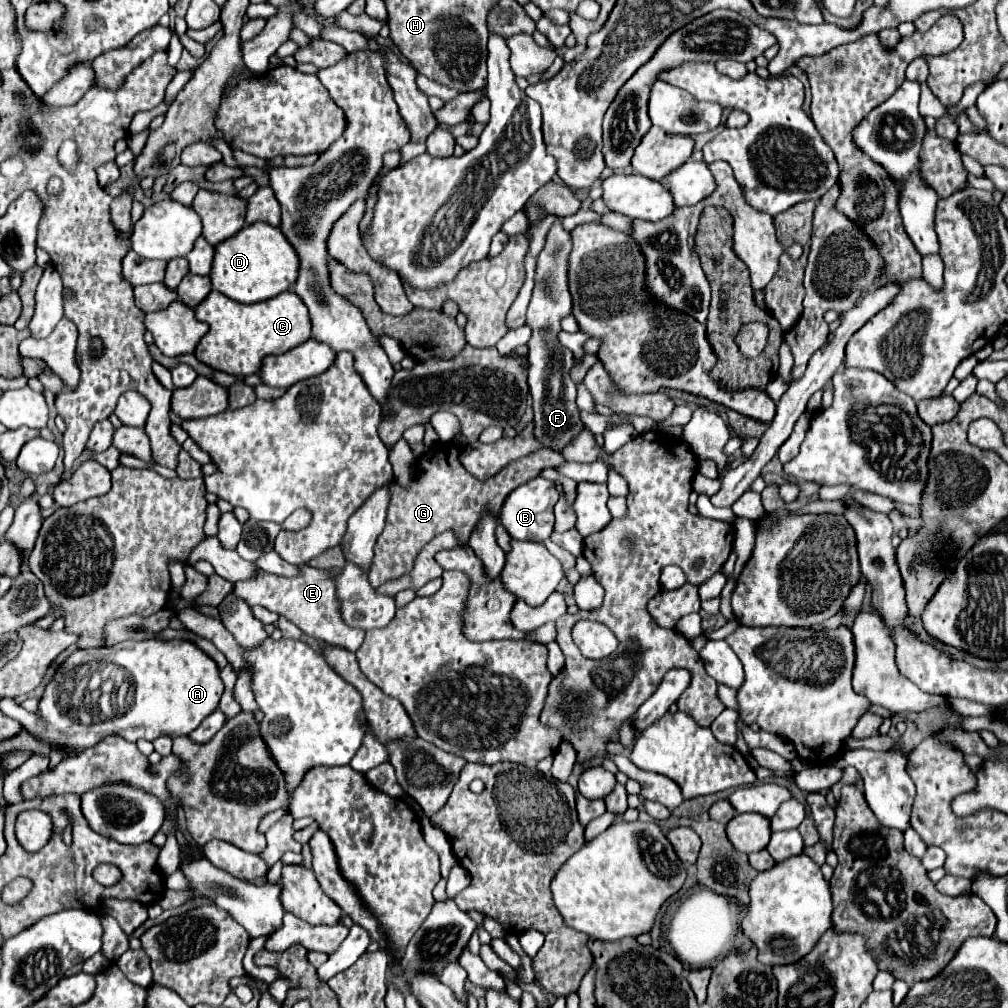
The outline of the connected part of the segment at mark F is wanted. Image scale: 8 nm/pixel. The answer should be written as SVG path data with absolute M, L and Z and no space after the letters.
M560 218L548 232L546 246L538 256L536 268L536 286L528 306L526 324L532 328L532 338L528 342L528 386L534 406L534 436L544 448L552 448L562 454L562 450L572 444L572 440L586 430L584 422L578 416L576 406L576 386L570 380L570 364L574 354L568 348L562 348L556 340L560 332L560 320L570 314L572 300L566 284L566 256L570 254L570 234L562 228Z

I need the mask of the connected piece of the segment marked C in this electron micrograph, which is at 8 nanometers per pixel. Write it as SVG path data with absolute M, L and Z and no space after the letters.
M212 290L194 308L194 314L200 322L206 322L210 326L210 330L196 346L196 358L210 368L234 374L238 378L256 374L264 356L284 354L310 338L310 320L306 306L294 292L282 292L270 300L256 304L240 304Z

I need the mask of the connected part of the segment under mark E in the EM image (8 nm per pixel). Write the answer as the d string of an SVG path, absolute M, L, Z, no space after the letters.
M300 564L298 570L300 572L292 578L258 570L250 580L234 584L234 596L242 598L248 606L264 606L270 612L286 616L302 632L316 640L342 644L342 648L356 652L364 640L364 630L352 628L342 620L340 598L336 596L336 576L342 572L342 568L314 568L310 564Z

